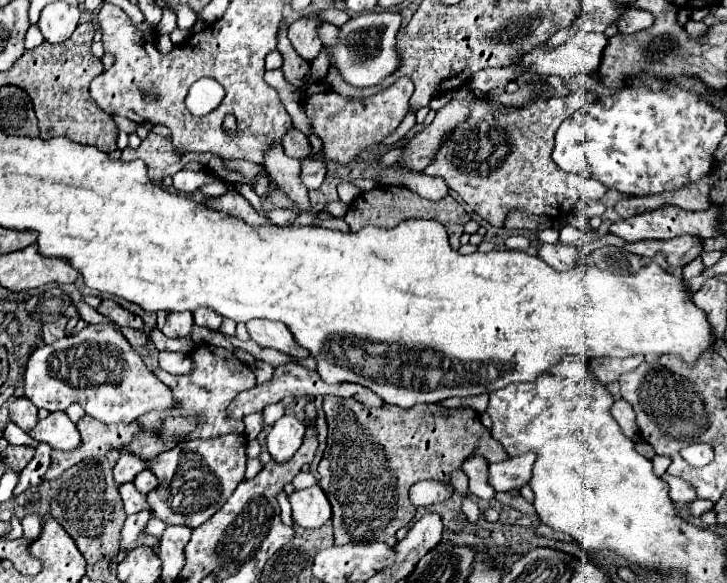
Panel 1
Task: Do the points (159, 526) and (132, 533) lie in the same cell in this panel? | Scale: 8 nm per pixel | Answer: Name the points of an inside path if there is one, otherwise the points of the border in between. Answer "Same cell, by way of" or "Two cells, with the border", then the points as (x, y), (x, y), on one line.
Two cells, with the border (152, 516), (149, 519), (149, 522), (145, 525), (143, 533), (148, 536), (160, 538)

